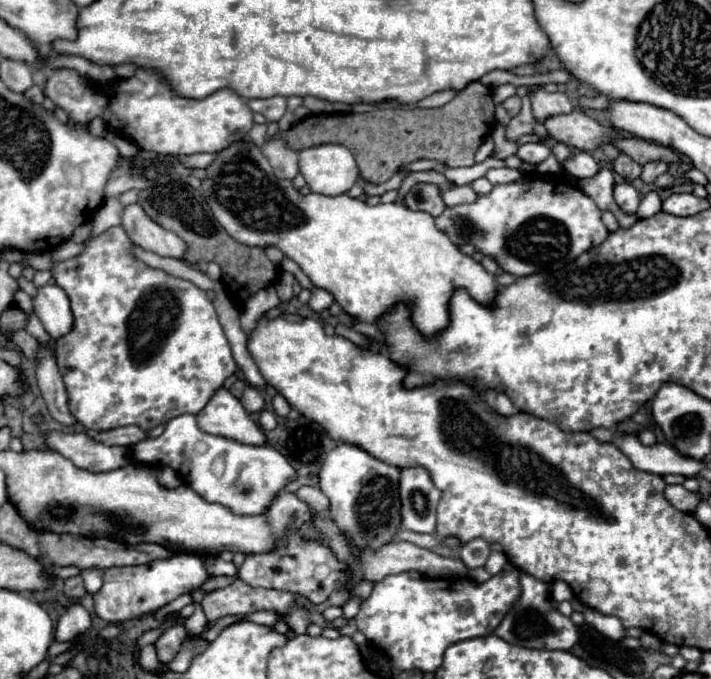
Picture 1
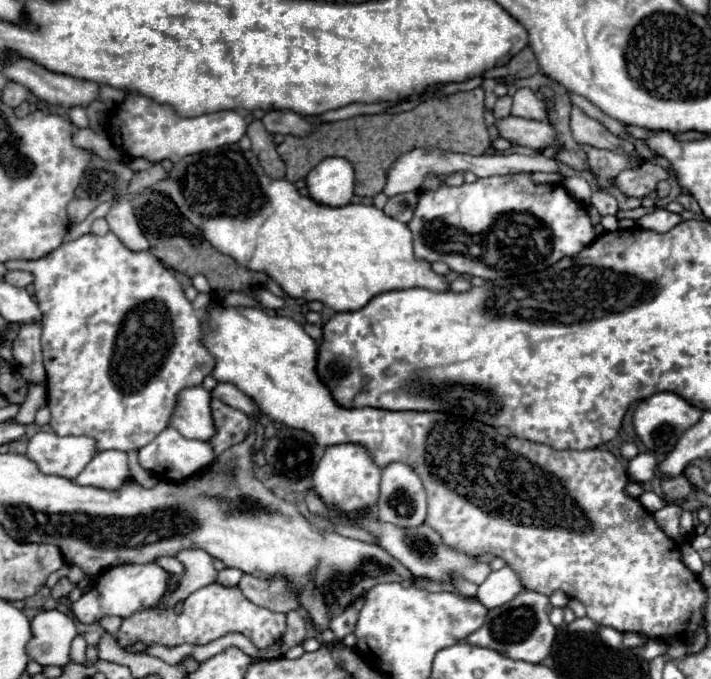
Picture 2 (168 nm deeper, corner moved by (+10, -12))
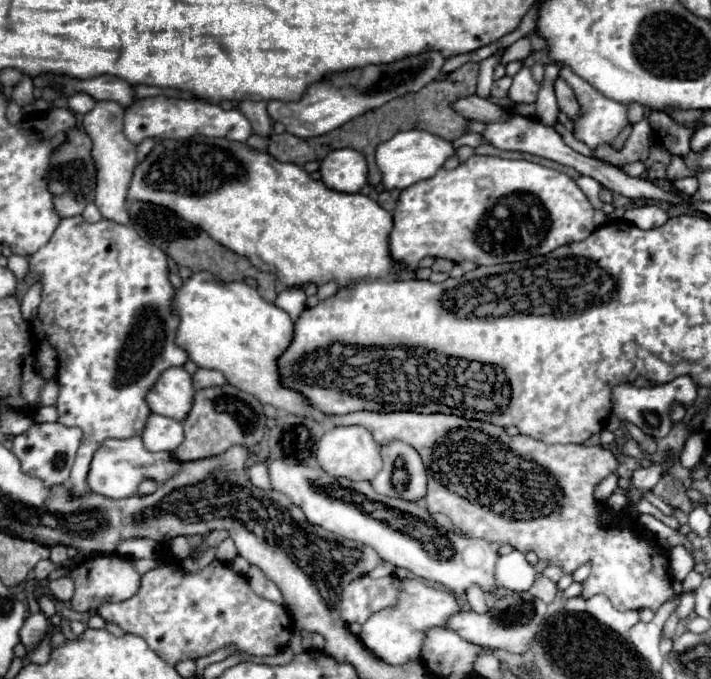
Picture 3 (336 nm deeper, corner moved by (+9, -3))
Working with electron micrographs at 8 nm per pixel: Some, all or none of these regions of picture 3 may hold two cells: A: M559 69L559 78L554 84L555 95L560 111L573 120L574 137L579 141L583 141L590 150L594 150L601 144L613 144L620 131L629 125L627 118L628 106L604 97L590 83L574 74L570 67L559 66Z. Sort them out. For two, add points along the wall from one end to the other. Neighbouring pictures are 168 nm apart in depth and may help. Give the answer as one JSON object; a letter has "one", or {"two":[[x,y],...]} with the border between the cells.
{"A":{"two":[[559,78],[571,88],[579,105],[579,114],[572,119]]}}

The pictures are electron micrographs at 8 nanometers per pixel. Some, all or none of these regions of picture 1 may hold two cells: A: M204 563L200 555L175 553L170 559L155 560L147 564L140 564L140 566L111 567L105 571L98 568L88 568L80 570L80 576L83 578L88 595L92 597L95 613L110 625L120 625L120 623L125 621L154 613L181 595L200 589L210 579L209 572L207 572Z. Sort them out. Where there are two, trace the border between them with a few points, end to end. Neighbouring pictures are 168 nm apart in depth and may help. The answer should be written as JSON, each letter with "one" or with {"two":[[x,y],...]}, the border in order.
{"A":{"two":[[102,571],[102,583],[91,596]]}}

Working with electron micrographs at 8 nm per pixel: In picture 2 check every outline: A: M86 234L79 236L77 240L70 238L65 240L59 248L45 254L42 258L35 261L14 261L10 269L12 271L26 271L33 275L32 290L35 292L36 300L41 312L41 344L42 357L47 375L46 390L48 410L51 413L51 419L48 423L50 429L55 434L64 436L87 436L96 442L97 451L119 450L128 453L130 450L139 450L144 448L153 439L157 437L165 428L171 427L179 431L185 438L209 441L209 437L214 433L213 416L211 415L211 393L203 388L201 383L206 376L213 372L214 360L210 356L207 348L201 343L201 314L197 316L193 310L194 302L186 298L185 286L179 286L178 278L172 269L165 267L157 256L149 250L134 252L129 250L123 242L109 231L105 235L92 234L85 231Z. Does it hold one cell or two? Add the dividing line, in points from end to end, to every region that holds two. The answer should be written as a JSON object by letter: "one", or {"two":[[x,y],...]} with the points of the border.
{"A":{"two":[[200,385],[184,387],[177,394],[168,419],[168,426]]}}

